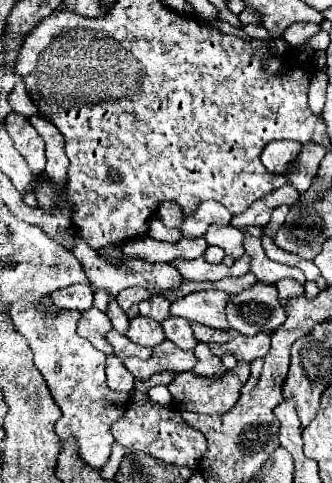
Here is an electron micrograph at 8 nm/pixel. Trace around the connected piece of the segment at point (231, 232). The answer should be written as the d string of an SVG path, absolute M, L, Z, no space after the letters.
M211 225L209 231L205 233L205 239L207 239L207 243L217 243L233 259L239 259L245 253L243 243L241 243L243 241L241 231L237 227L233 227L233 225L227 225L227 227Z

